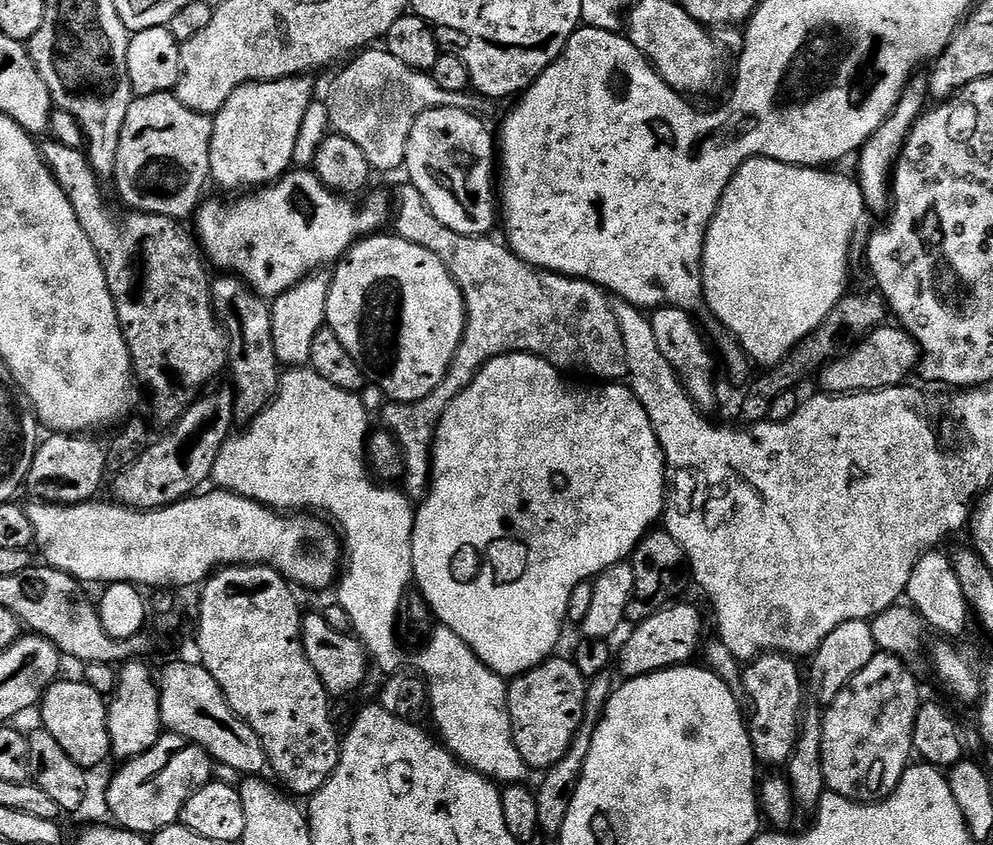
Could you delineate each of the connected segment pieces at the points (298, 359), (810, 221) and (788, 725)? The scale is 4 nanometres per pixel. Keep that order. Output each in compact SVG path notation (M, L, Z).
M317 270L271 301L272 321L270 330L274 334L274 354L278 362L288 370L303 368L308 364L314 337L328 322L328 299L332 285L332 272Z
M747 160L730 178L726 190L722 194L720 204L716 208L714 218L708 227L704 239L702 254L702 278L704 279L704 302L707 311L712 311L714 319L727 330L742 346L753 365L761 364L760 368L767 370L782 362L800 340L806 339L824 319L830 310L837 306L840 299L846 295L848 287L848 251L852 248L852 235L856 232L856 223L866 216L864 199L857 183L844 176L835 176L832 170L819 168L799 168L796 164L783 164L777 160Z
M761 652L754 660L747 661L742 672L742 692L752 703L748 733L754 746L754 754L761 765L787 765L794 750L794 742L800 733L802 707L800 699L805 699L806 684L802 679L802 668L797 661L782 652Z

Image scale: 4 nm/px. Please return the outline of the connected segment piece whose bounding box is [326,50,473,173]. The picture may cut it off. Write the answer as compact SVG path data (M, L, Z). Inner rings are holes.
M364 50L339 69L328 92L328 123L337 136L350 138L366 154L366 162L377 173L404 168L404 147L416 119L435 108L473 107L471 95L442 90L427 72L419 72L406 62L398 62L387 50Z

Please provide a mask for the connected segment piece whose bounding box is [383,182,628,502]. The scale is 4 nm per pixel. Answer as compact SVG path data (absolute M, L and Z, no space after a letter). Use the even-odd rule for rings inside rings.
M404 182L404 185L397 190L396 196L394 192L394 224L395 220L395 235L402 237L403 240L414 242L426 250L435 252L442 263L448 267L450 274L456 280L456 285L460 287L464 295L464 333L462 334L462 342L458 346L458 350L454 354L454 358L450 362L450 366L446 370L442 382L438 382L438 386L434 386L434 390L430 394L426 394L426 398L418 398L418 402L406 402L405 404L395 402L385 403L383 427L396 440L396 444L400 449L400 455L402 457L402 481L404 480L402 491L409 500L420 502L427 496L428 486L432 483L432 441L436 438L436 431L440 425L442 414L448 409L450 402L454 402L454 398L458 398L458 394L462 394L462 390L466 390L466 386L470 386L472 379L494 358L505 356L511 352L525 352L531 356L540 356L543 360L550 362L565 374L572 374L572 371L577 368L578 371L585 372L588 376L593 376L593 381L596 382L623 381L628 375L628 367L626 366L626 346L622 346L622 330L618 326L618 318L616 317L613 301L608 301L611 299L606 295L604 289L599 288L597 284L591 284L588 280L577 280L574 276L560 276L557 272L545 272L543 268L536 268L532 264L527 264L524 260L519 260L511 248L505 246L501 241L500 245L498 241L492 240L493 238L489 238L488 236L463 236L446 226L442 226L442 222L438 222L438 218L434 218L434 214L426 206L422 194L418 194L418 190L411 182Z

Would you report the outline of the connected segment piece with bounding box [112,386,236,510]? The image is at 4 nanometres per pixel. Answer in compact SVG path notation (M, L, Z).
M228 386L215 388L205 391L194 401L165 431L168 433L161 440L153 439L134 466L115 473L112 492L116 496L113 497L124 507L137 510L165 508L199 493L211 481L214 462L218 462L222 446L233 435L232 424L236 420L235 391Z

